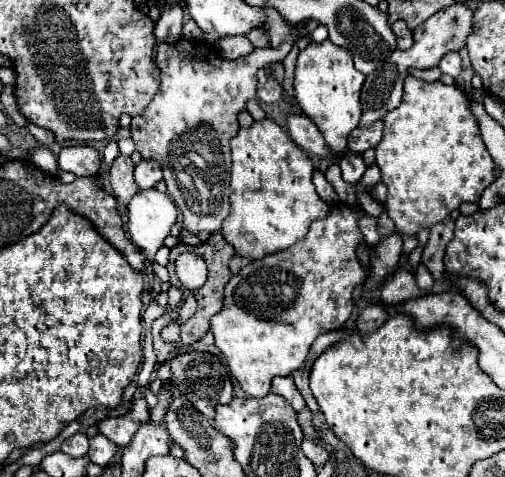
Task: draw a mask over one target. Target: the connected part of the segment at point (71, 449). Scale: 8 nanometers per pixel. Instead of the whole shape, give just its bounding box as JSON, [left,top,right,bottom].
[61,432,89,458]

